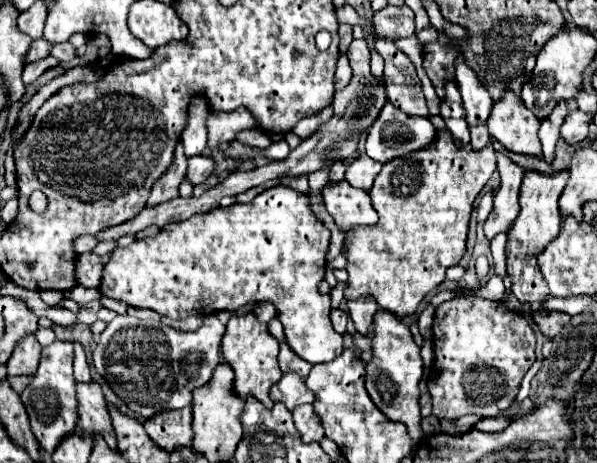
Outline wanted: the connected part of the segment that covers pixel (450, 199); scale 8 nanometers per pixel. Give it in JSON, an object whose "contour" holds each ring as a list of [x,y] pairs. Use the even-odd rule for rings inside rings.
{"contour":[[[438,130],[432,146],[426,146],[424,150],[414,150],[404,158],[394,158],[392,162],[386,162],[370,190],[372,204],[380,216],[378,224],[362,228],[358,226],[356,230],[348,232],[344,240],[348,248],[348,288],[344,292],[344,298],[356,300],[372,294],[382,310],[394,312],[396,316],[414,314],[420,300],[440,282],[444,282],[446,268],[458,264],[464,256],[472,204],[494,170],[496,154],[492,142],[482,150],[456,146],[448,130]]]}

